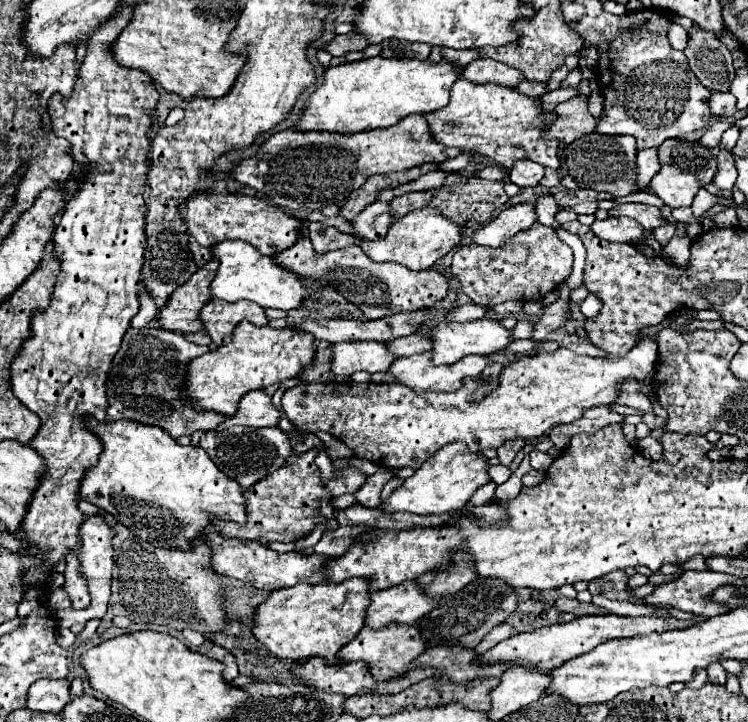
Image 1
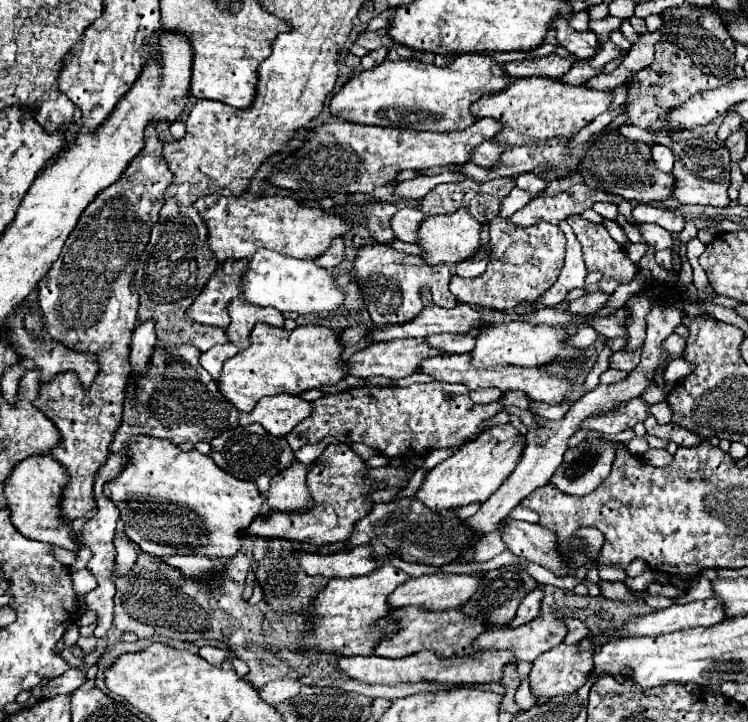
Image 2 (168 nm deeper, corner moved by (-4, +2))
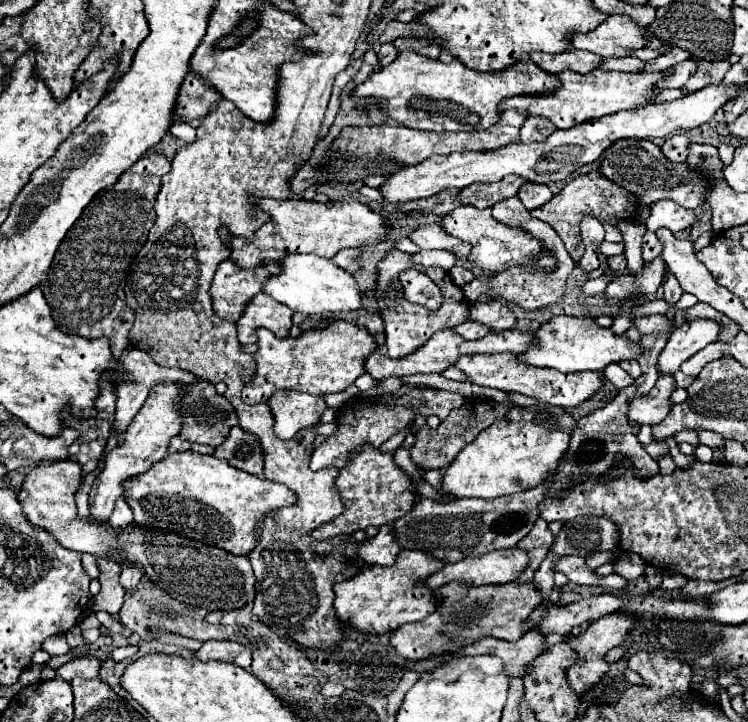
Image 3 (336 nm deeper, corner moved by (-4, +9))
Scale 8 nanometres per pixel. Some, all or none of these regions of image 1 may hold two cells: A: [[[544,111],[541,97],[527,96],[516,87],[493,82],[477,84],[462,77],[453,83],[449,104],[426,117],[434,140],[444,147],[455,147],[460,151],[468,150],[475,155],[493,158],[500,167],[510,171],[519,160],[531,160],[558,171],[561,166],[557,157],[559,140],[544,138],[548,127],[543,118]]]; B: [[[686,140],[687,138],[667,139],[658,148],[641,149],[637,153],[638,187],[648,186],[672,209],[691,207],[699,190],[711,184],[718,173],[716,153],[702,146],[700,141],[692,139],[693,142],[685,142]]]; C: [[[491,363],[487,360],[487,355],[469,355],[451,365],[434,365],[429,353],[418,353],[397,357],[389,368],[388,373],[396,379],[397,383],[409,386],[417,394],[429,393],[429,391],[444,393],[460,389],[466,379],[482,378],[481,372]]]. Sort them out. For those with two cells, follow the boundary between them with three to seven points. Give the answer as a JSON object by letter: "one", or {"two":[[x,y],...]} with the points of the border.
{"A":"one","B":{"two":[[657,148],[660,168],[647,185]]},"C":"one"}

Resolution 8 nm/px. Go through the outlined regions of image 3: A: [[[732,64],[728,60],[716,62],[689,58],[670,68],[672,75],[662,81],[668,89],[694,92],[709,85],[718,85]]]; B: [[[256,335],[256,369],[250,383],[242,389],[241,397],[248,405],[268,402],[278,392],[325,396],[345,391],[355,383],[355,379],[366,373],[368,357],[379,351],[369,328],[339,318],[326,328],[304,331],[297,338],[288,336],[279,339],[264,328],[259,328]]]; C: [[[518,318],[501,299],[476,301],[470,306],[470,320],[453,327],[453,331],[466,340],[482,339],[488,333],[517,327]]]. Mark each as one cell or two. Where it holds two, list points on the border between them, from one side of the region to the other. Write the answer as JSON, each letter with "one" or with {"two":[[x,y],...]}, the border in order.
{"A":{"two":[[696,59],[696,70],[682,88]]},"B":"one","C":{"two":[[469,320],[476,320],[494,329]]}}

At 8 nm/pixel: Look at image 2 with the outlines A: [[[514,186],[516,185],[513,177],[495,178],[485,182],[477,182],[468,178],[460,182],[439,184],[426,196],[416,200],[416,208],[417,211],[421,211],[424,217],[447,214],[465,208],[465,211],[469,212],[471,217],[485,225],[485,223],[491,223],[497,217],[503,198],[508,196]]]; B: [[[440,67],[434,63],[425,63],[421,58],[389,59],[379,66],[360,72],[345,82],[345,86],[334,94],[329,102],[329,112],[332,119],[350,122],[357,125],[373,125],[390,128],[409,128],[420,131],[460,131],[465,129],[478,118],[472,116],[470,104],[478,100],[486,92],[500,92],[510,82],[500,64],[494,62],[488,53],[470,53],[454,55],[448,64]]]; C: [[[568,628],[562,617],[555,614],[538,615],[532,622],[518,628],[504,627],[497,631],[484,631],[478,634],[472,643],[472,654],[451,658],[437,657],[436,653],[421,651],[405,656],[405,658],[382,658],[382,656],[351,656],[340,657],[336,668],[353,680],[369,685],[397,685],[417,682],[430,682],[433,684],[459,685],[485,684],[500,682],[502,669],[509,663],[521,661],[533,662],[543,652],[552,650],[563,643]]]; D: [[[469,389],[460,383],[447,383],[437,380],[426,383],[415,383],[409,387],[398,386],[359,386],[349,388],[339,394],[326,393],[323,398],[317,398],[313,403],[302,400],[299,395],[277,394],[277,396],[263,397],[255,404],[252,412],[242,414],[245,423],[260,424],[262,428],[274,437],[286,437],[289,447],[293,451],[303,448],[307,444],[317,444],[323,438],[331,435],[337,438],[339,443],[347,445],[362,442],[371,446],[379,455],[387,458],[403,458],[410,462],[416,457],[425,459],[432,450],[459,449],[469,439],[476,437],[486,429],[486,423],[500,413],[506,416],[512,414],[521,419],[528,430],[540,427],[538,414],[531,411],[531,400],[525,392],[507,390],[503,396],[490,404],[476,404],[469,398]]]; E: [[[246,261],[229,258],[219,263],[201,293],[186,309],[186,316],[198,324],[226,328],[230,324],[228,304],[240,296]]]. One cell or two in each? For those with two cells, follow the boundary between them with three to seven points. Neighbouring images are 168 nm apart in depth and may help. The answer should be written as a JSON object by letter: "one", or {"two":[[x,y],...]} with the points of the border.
{"A":"one","B":"one","C":{"two":[[473,652],[508,650],[512,653],[514,662]]},"D":{"two":[[312,403],[311,413],[286,437]]},"E":"one"}

